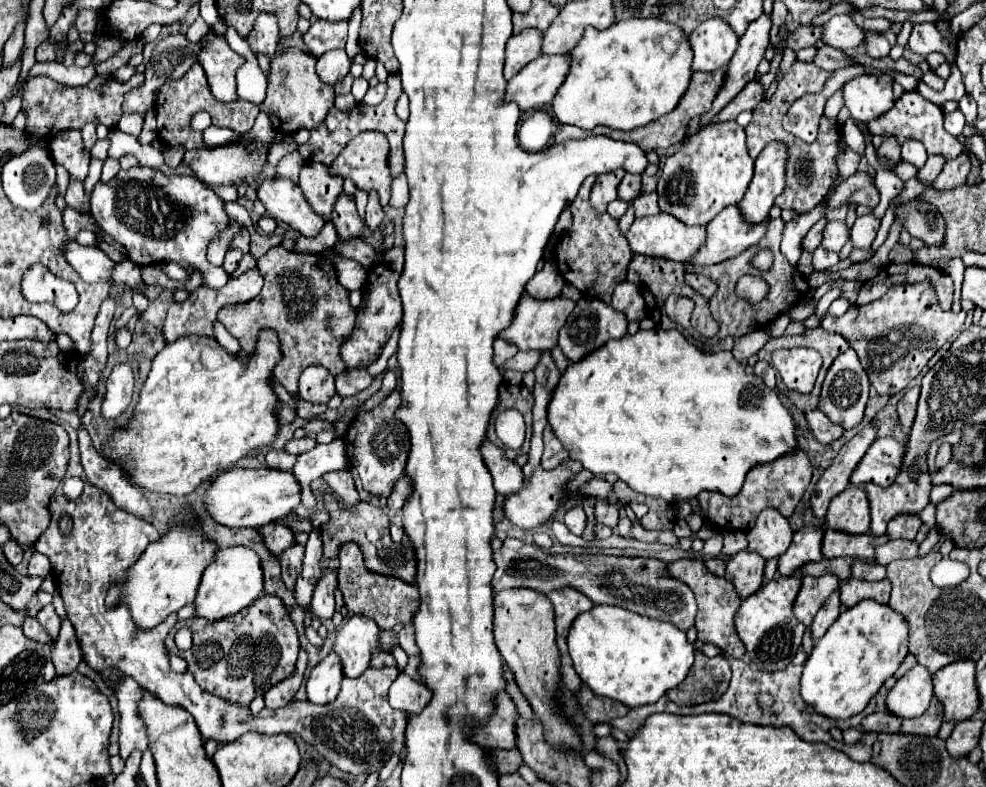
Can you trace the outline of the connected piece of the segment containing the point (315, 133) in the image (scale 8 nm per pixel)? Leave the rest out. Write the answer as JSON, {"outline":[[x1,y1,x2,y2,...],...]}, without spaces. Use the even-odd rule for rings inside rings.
{"outline":[[390,74,390,80,388,80,388,94,386,98,376,104,376,106,366,106,366,104,360,104,348,112,340,112,336,108,330,110,330,116,328,120,318,126,316,130,312,130,310,134,310,140,302,146,298,146,298,152,300,156,306,160,306,162,332,162,342,150,344,146,354,138,358,136,358,132,364,132,364,130,378,130,378,132,384,132,388,136,388,142,390,142,390,154,388,158,388,165,392,170,392,176,396,176,398,172,404,170,404,156,402,156,402,138,404,138,404,128,406,128,406,122,402,122,396,112,394,112,394,106,396,106,396,100,402,96,402,86,400,86,400,76,398,74]]}

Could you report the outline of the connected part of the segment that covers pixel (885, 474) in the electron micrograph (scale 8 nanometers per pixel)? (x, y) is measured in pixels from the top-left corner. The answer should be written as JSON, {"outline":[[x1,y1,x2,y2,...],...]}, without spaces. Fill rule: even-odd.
{"outline":[[876,438,858,468,850,476,850,486,864,486,876,482,880,486,892,484,902,466,904,446,894,438]]}

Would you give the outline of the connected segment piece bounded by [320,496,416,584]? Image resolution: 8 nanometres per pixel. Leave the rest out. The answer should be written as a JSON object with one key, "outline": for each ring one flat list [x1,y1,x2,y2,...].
{"outline":[[326,496,326,508,330,514,330,520,326,524,320,526,320,534,322,534,322,542,324,542,324,556,334,556,338,554,338,546,344,542,358,542,362,552,364,552,364,560,366,560,366,568,378,574,386,574,386,576,396,576,400,580,408,580,410,584,414,584,414,576,416,576,416,560,414,560,414,550,410,546,402,546,402,544,394,544,390,538,390,518,386,516,386,512,380,506,374,506,370,502,362,502,354,512,348,512,344,508,340,508,330,496]]}

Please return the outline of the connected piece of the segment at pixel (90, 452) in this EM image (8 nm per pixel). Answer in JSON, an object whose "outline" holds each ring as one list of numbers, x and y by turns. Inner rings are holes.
{"outline":[[80,422,78,426,78,438,80,438,80,460,86,472,86,478,96,484,100,490,104,490,118,508,128,510,144,520,152,520,152,510,146,498,136,490,134,484,126,480,120,468,116,464,110,464,106,458,100,456,100,452,92,446,90,434,86,426]]}

